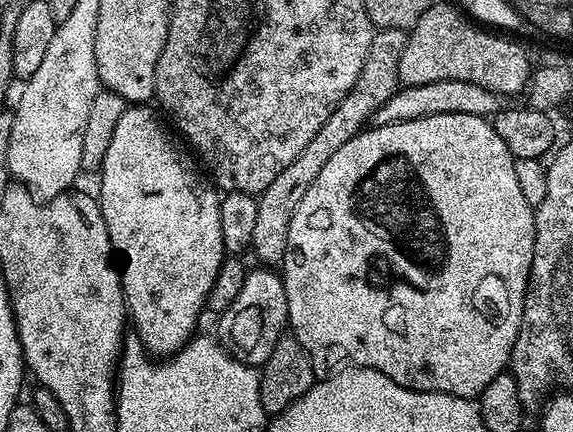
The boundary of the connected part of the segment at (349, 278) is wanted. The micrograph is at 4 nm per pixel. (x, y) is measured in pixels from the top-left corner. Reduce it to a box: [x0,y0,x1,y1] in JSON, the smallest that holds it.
[280,115,535,399]

